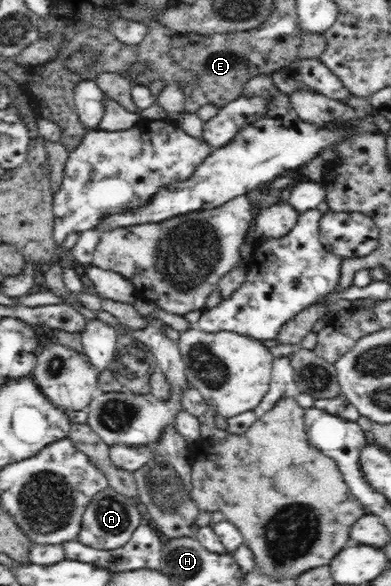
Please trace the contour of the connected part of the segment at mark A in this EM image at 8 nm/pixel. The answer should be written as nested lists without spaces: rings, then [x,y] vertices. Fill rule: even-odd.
[[[111,487],[95,494],[82,516],[81,530],[78,534],[79,542],[96,550],[114,550],[127,544],[134,530],[141,525],[141,513],[137,509],[137,503],[115,492]]]

